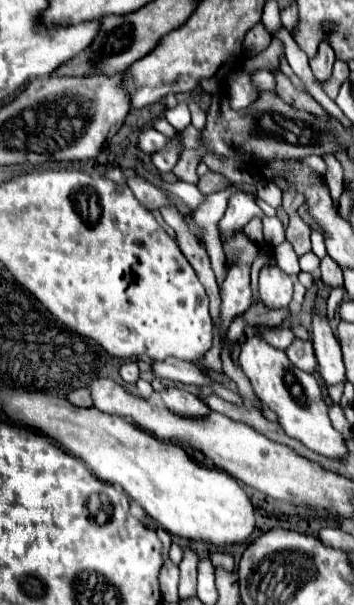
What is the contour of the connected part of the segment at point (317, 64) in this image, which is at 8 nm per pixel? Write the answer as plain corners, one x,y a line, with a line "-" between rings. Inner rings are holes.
322,41
318,47
316,56
309,60
310,68
320,82
326,81
332,75
334,65
334,51
328,41

